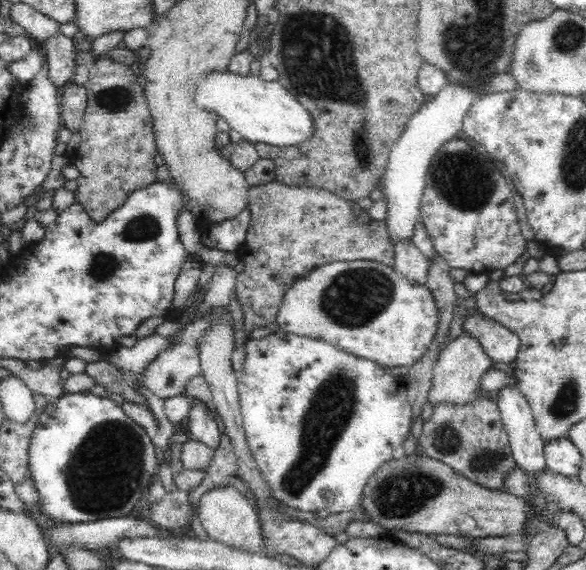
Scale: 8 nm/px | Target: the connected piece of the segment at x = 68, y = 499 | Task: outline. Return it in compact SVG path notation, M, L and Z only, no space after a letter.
M67 393L47 405L37 419L29 447L29 473L37 481L45 513L65 523L93 523L101 519L127 517L157 479L159 461L153 435L137 425L123 411L121 403L91 393Z

